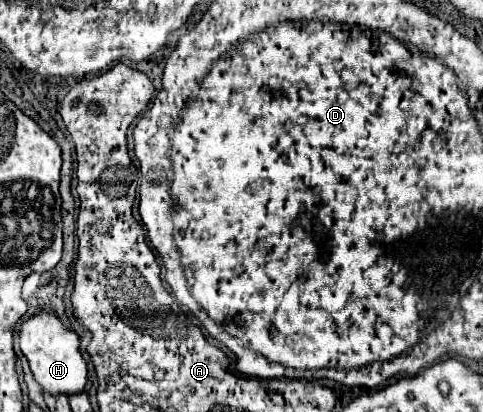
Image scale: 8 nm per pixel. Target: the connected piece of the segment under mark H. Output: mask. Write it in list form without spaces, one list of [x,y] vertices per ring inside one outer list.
[[[43,307],[33,319],[25,321],[19,329],[19,347],[29,361],[35,381],[45,393],[51,395],[77,395],[87,389],[87,365],[79,353],[79,337],[75,331],[67,329],[51,309]]]

